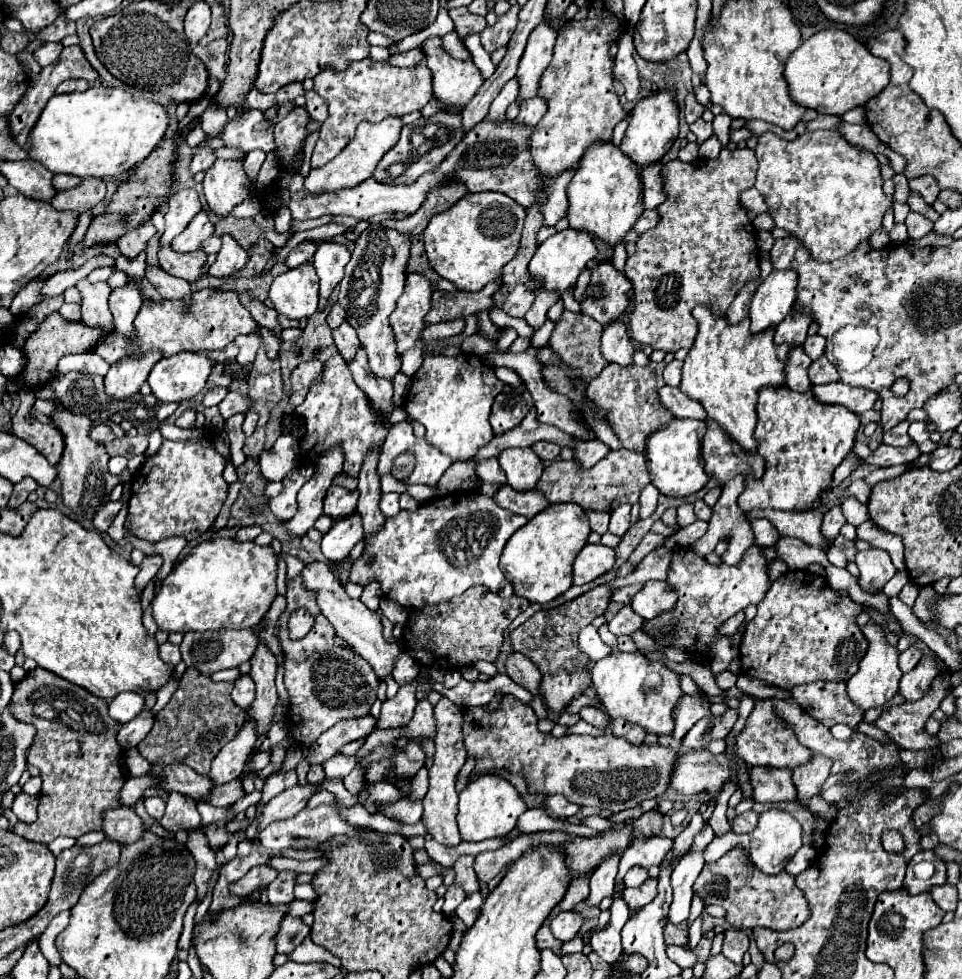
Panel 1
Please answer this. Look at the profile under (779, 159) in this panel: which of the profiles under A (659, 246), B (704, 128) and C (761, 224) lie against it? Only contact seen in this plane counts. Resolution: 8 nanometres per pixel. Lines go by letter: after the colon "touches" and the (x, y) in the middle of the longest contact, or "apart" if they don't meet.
A: touches (757, 167)
B: apart
C: touches (772, 219)

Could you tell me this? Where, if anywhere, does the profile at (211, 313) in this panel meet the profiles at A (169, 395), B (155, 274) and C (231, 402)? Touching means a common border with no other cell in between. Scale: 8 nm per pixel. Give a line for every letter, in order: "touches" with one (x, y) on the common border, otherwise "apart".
A: touches (186, 351)
B: touches (180, 304)
C: apart

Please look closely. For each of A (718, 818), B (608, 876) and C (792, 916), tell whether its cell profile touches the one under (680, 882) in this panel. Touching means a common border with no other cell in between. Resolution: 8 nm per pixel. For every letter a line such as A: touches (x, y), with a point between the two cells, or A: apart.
A: touches (712, 828)
B: apart
C: touches (697, 877)

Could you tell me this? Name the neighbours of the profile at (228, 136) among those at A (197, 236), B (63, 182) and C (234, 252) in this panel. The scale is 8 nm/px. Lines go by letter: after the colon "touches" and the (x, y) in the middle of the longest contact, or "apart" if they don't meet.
A: apart
B: apart
C: apart

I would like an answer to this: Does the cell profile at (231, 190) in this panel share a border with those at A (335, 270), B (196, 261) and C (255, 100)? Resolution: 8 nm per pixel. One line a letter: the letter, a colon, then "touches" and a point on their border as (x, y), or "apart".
A: apart
B: apart
C: apart

